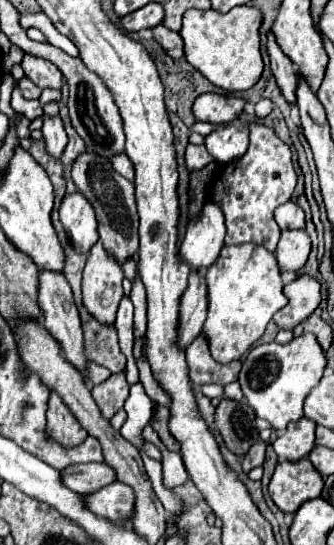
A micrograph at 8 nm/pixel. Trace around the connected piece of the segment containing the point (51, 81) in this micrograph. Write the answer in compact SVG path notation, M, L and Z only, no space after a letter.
M25 53L23 61L21 61L21 67L25 71L25 77L31 79L41 89L45 89L45 87L61 89L63 87L61 71L53 63L49 63L47 59L39 59L39 57L33 57L33 55Z

